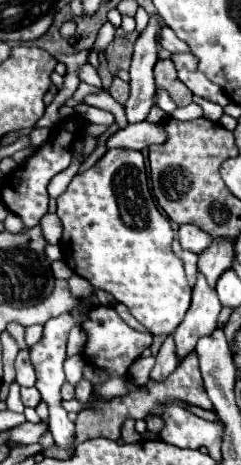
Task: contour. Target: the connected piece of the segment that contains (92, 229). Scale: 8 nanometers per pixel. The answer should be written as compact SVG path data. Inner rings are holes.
M110 149L88 171L78 173L68 189L58 197L58 217L64 225L62 255L66 265L80 277L88 279L94 289L104 289L114 295L118 303L124 303L130 313L150 329L152 335L170 335L184 319L190 307L190 285L184 277L182 261L172 253L174 231L170 219L158 211L146 181L144 157L132 149Z

